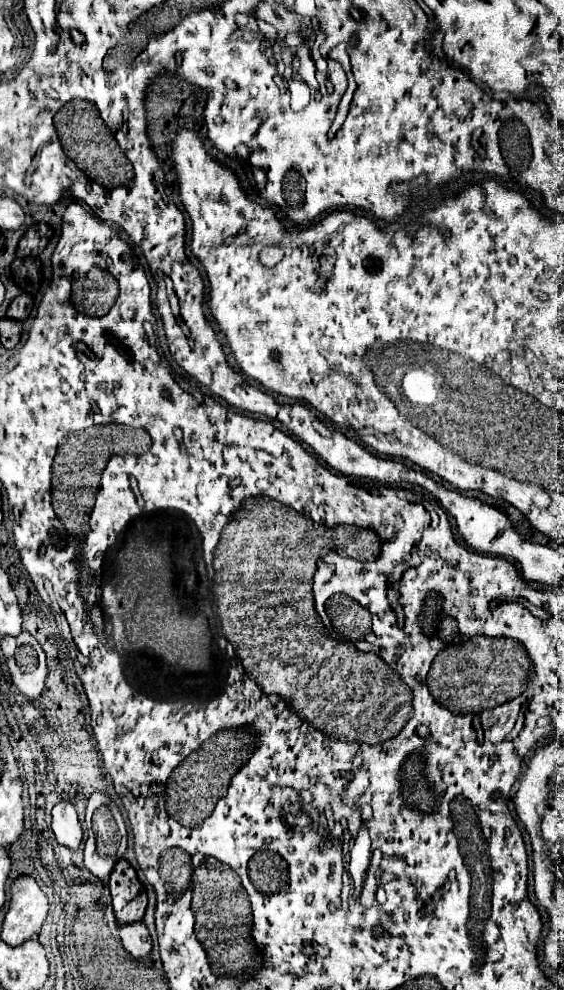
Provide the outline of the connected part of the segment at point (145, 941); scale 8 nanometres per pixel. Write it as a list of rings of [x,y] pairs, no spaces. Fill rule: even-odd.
[[[142,921],[120,927],[120,939],[122,939],[124,949],[126,949],[134,959],[146,957],[146,955],[150,953],[150,949],[152,949],[152,939],[150,939],[148,929],[146,929],[146,925],[144,925]]]

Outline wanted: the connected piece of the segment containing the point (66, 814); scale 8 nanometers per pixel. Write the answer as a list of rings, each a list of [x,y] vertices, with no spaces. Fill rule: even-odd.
[[[58,803],[52,809],[52,831],[60,845],[78,849],[82,845],[82,827],[72,803]]]

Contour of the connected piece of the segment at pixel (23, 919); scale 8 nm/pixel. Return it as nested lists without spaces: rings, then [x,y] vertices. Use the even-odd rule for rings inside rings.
[[[22,875],[12,883],[12,901],[2,925],[2,939],[16,947],[36,935],[48,915],[48,897],[34,877]]]

